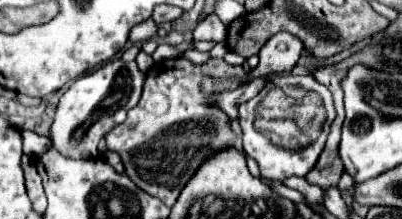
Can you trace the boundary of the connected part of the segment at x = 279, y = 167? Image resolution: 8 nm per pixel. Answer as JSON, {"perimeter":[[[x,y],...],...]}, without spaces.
{"perimeter":[[[309,76],[309,90],[317,92],[317,94],[323,98],[323,104],[325,104],[325,108],[327,108],[327,120],[325,120],[325,126],[323,126],[321,136],[319,136],[313,144],[309,144],[307,148],[301,148],[301,150],[291,150],[291,152],[289,152],[289,150],[283,150],[283,148],[277,148],[275,144],[271,144],[271,142],[269,142],[265,136],[261,136],[261,134],[259,134],[253,126],[255,120],[254,108],[259,105],[273,87],[274,85],[272,83],[267,83],[265,88],[261,90],[257,96],[239,107],[238,120],[242,129],[243,150],[247,152],[247,156],[251,156],[251,158],[259,164],[261,176],[267,176],[267,178],[277,178],[277,180],[287,180],[289,176],[305,176],[305,174],[307,174],[307,170],[311,170],[311,166],[315,164],[315,160],[317,160],[319,152],[323,150],[325,140],[327,140],[327,134],[329,134],[329,126],[331,126],[331,122],[335,120],[335,104],[333,104],[331,92],[329,92],[323,84],[319,84],[317,80],[313,80],[313,78]]]}

